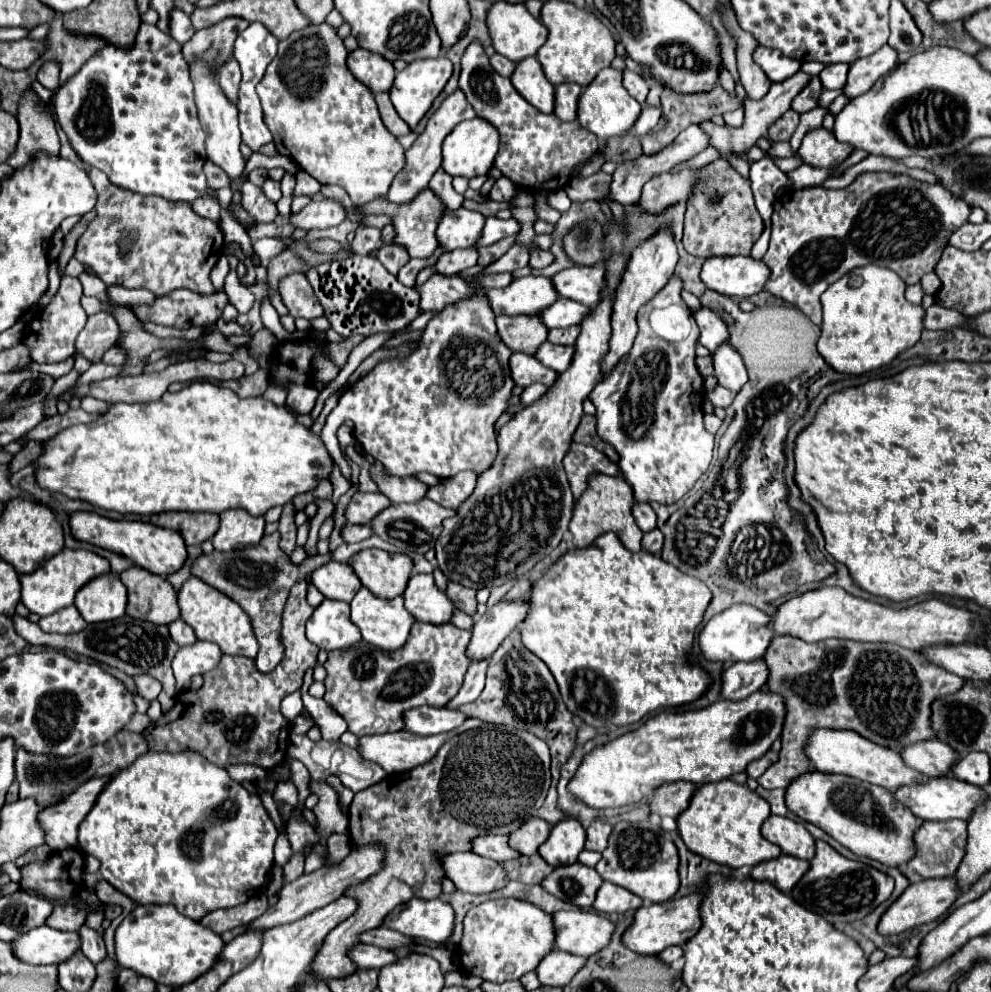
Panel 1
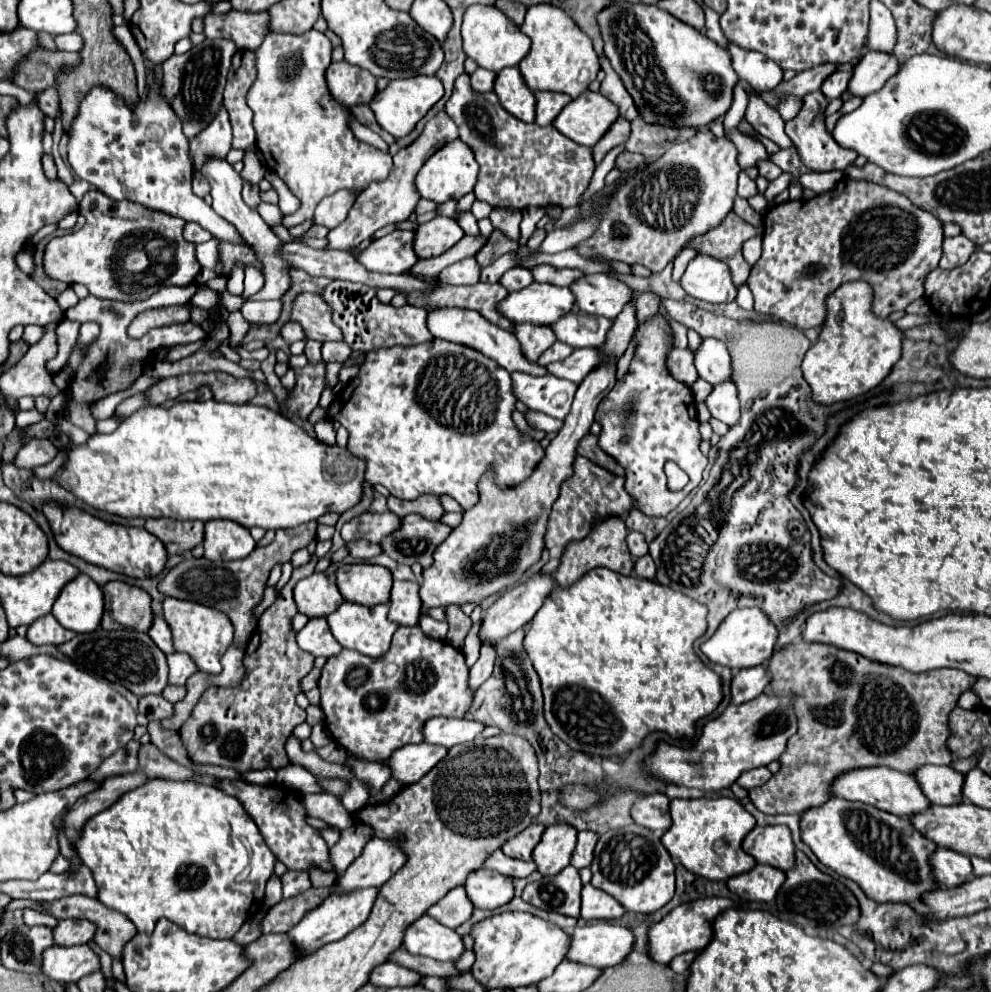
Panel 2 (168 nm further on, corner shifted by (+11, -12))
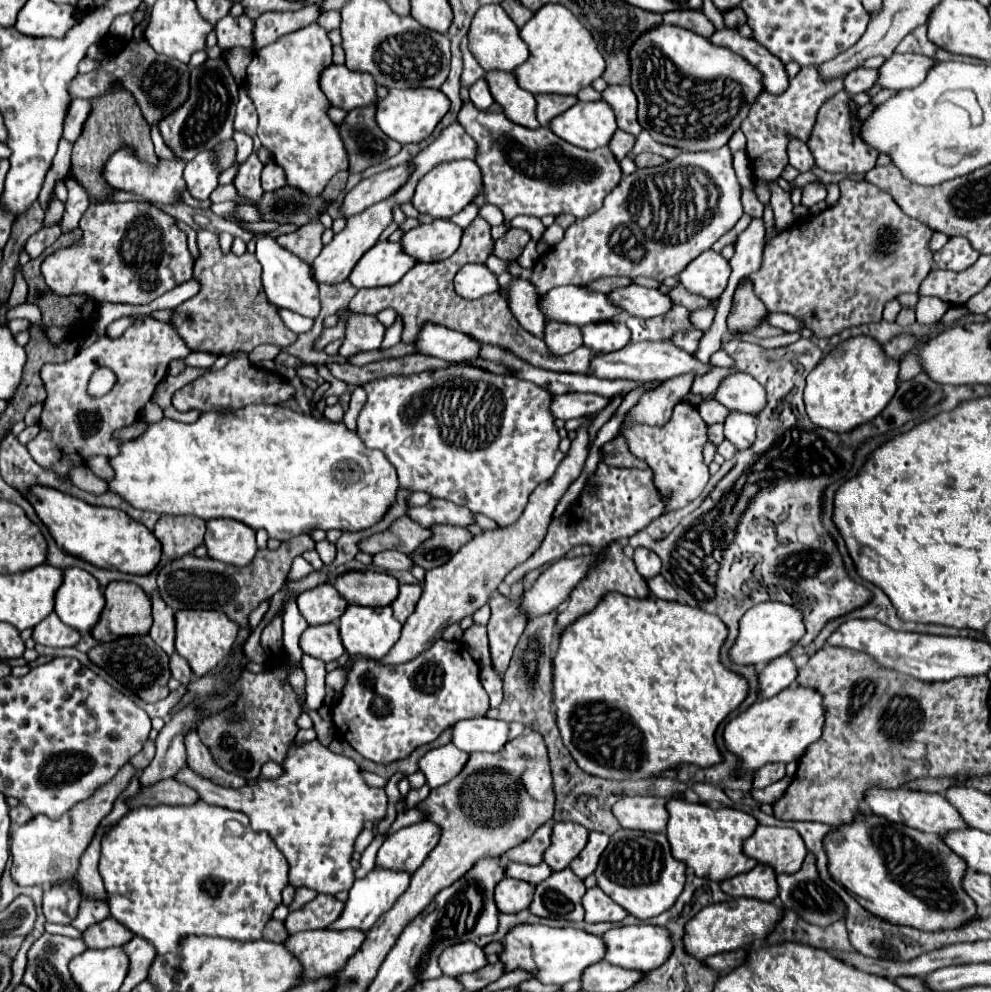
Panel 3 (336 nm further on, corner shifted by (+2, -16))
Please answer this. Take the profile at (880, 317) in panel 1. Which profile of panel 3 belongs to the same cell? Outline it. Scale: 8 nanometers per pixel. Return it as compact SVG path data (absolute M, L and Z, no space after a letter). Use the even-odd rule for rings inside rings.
M851 336L835 346L807 376L805 408L813 424L847 432L861 422L875 418L893 398L897 390L899 362L889 358L883 344L873 336Z

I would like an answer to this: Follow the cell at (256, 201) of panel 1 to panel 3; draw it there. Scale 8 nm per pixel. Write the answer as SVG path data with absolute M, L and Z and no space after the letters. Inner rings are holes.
M251 154L241 166L239 172L235 176L235 188L237 194L253 204L257 204L263 196L263 188L261 188L261 172L263 172L263 164L257 158L257 154Z

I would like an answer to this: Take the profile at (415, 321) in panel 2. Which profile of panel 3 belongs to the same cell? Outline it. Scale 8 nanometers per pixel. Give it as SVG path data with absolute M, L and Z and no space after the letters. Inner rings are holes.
M427 322L423 328L419 328L417 336L419 338L413 346L419 354L435 356L447 362L473 360L479 352L479 344L469 340L469 336L465 336L463 332L455 332L447 326L439 326L433 322Z

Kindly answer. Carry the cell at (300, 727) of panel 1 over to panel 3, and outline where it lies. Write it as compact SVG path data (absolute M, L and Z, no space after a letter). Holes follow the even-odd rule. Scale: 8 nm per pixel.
M313 740L305 746L293 746L285 764L285 774L277 780L259 780L253 786L243 788L225 788L205 780L189 766L183 766L175 778L187 786L191 786L201 800L207 804L217 804L233 810L241 810L249 816L253 830L265 830L277 848L287 856L289 862L289 882L297 886L307 886L317 890L319 894L337 894L341 890L349 890L353 886L353 868L349 864L353 854L353 842L363 828L365 820L379 820L387 812L387 794L385 788L371 788L363 782L359 774L359 766L341 754L333 754L319 740Z

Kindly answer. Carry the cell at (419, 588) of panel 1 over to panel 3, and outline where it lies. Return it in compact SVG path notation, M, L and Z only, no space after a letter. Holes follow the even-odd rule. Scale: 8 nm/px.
M405 584L405 586L401 586L399 588L399 596L397 596L397 600L391 604L391 608L393 608L393 612L395 612L395 618L403 624L409 616L411 616L411 612L415 610L415 604L417 604L417 600L419 600L419 596L421 596L421 586L411 586L411 584Z

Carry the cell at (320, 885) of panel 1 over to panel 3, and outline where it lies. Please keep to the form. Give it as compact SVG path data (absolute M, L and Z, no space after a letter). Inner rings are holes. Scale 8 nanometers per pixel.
M427 820L401 828L383 842L377 852L375 866L413 874L439 842L439 832L441 830Z

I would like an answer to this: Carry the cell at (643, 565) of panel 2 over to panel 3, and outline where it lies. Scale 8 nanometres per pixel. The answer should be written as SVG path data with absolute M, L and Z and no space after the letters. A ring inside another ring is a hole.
M661 574L649 578L649 580L647 580L647 586L649 586L651 594L657 596L657 598L663 598L663 600L677 600L677 592L673 590L673 586L671 586Z

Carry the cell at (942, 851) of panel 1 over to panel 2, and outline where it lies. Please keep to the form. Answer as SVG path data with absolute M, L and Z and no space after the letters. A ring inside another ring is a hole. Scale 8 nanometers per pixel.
M936 848L930 858L934 868L934 878L942 888L956 888L972 876L970 858L946 848Z

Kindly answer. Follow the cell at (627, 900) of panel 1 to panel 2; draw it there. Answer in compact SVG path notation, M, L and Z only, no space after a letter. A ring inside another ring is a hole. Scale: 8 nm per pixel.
M586 884L582 888L582 918L584 920L618 920L624 914L624 906L610 894Z

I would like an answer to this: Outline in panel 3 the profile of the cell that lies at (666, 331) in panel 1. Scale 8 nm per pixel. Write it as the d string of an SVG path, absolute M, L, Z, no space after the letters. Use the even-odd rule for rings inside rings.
M675 404L673 416L667 424L649 426L649 424L631 424L621 432L627 440L629 452L639 460L645 460L653 470L655 488L661 492L661 500L665 500L665 510L679 510L693 502L709 482L709 468L703 462L703 446L707 442L707 424L699 416L699 410L691 404Z

